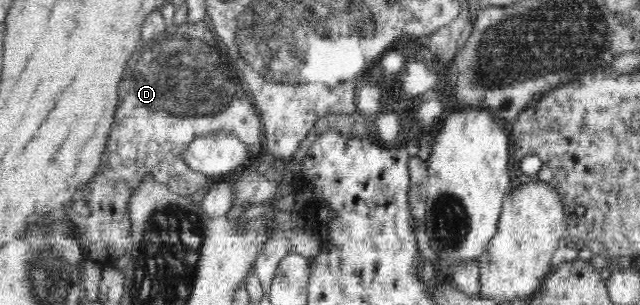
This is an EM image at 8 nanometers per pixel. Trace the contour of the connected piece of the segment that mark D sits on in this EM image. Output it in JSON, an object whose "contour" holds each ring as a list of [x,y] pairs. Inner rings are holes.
{"contour":[[[202,17],[187,19],[180,25],[170,24],[154,37],[154,41],[141,39],[136,44],[118,85],[113,128],[105,143],[101,167],[90,177],[82,197],[75,203],[69,203],[71,218],[77,227],[75,240],[80,244],[85,260],[99,263],[105,268],[130,251],[132,240],[126,204],[134,185],[146,173],[151,173],[156,181],[167,183],[178,194],[192,196],[201,187],[206,188],[208,176],[192,169],[185,160],[190,143],[197,137],[214,129],[230,129],[250,147],[258,148],[263,144],[259,113],[249,99],[248,85],[242,77],[238,77],[238,69],[234,69],[234,61],[230,61],[230,49],[226,49],[226,43],[221,39]]]}

